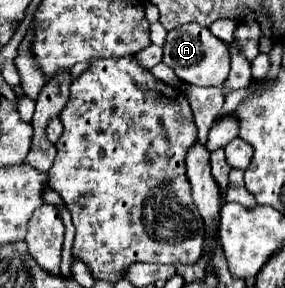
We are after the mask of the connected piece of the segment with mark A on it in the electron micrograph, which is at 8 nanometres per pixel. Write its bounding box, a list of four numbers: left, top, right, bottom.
[162,23,230,89]

